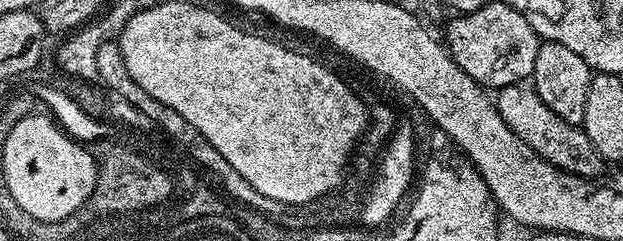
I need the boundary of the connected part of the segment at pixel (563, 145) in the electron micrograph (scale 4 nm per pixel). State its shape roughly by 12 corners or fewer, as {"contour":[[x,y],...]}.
{"contour":[[532,87],[496,93],[497,112],[528,148],[573,176],[607,161],[584,127],[563,122]]}

